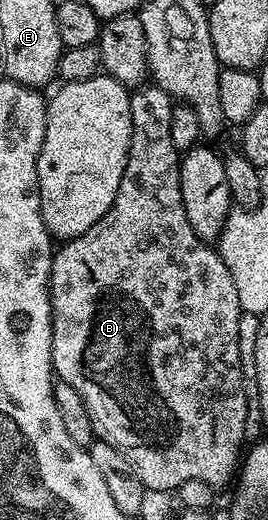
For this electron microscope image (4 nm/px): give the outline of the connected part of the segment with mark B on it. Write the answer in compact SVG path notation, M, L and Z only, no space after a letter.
M148 84L143 88L137 89L131 95L131 100L132 139L128 149L126 172L122 172L122 184L118 184L118 196L114 196L114 204L110 204L106 216L102 216L102 220L98 220L98 224L94 224L94 228L86 228L86 232L82 232L82 236L67 239L61 245L64 247L61 250L59 247L52 256L52 281L48 283L48 291L52 297L52 369L59 381L70 384L70 388L74 388L74 392L78 392L78 396L82 396L82 400L86 404L86 412L90 412L90 420L92 421L96 438L101 442L110 444L114 448L123 450L128 458L128 462L134 468L134 472L142 480L145 490L162 489L176 492L188 480L200 480L213 488L220 488L220 486L226 485L228 481L231 483L234 475L237 473L238 463L242 458L240 441L243 440L244 429L248 426L248 394L244 391L244 366L240 363L240 318L242 319L242 311L240 301L238 300L238 288L234 288L234 276L230 276L230 268L226 268L226 264L220 259L219 253L209 243L202 241L194 232L194 228L190 228L190 220L186 220L186 208L182 204L182 188L180 187L180 159L182 154L181 151L174 148L174 139L170 136L170 116L172 115L174 99L161 86Z

